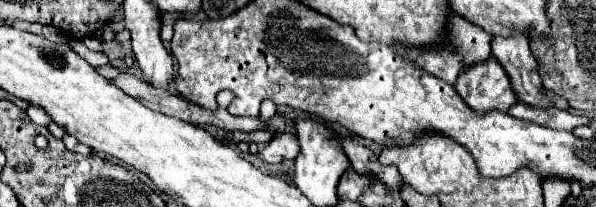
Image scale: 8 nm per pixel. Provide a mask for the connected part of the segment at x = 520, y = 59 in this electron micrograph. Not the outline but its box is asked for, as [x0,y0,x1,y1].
[492,31,552,107]

